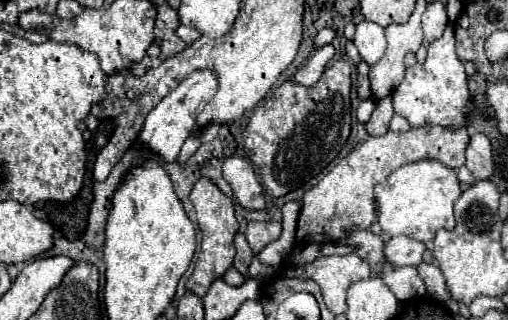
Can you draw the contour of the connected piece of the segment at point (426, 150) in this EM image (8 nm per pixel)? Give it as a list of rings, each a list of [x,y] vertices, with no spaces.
[[[424,125],[410,129],[406,133],[388,131],[380,137],[368,137],[358,145],[348,157],[344,157],[318,185],[304,193],[302,211],[298,217],[296,241],[298,245],[306,243],[334,243],[344,239],[346,229],[368,229],[376,219],[374,203],[374,185],[386,181],[392,171],[406,163],[420,159],[436,159],[452,169],[464,165],[464,151],[468,147],[468,129],[460,125],[458,129],[448,129],[440,125]]]

